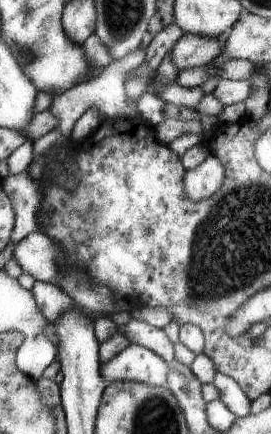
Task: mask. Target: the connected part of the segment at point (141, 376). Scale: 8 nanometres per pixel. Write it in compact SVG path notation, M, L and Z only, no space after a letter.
M128 343L128 347L124 347L112 359L100 363L100 377L106 381L106 385L114 381L134 381L162 387L166 375L168 363L162 357L142 345L132 343Z

